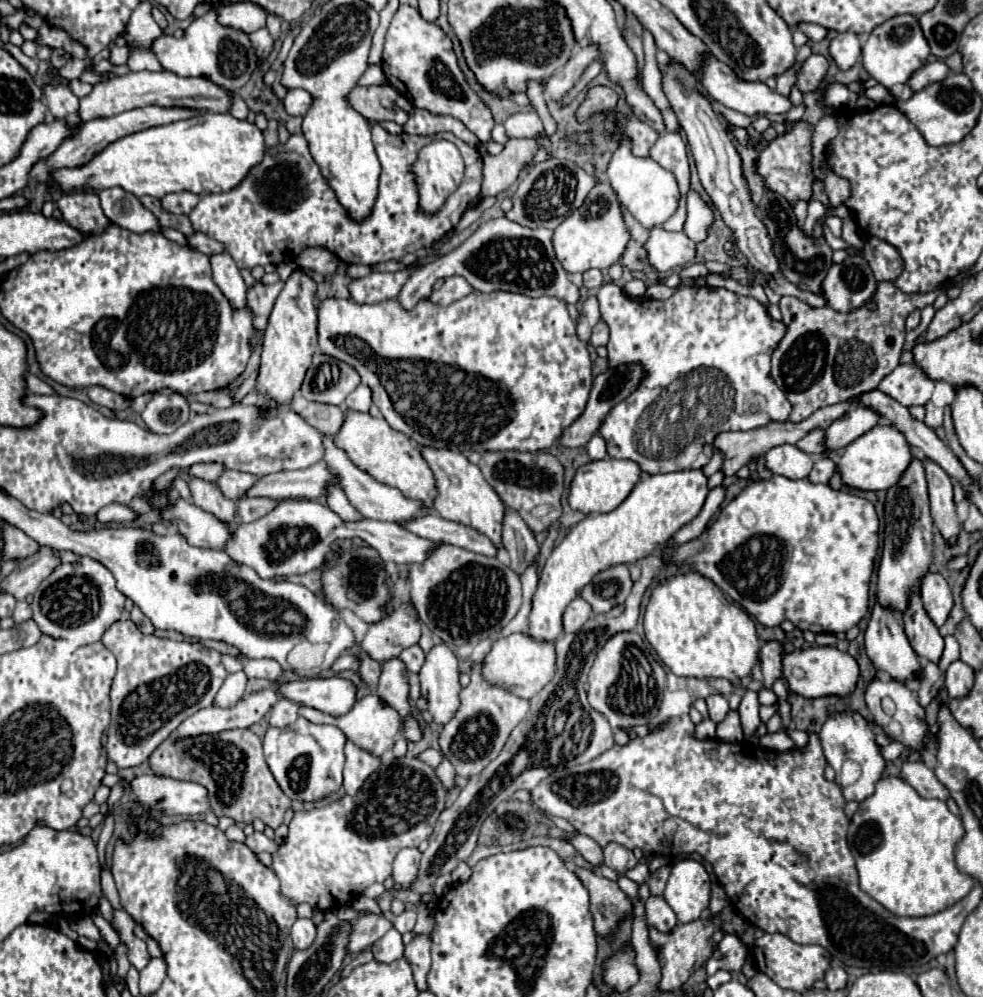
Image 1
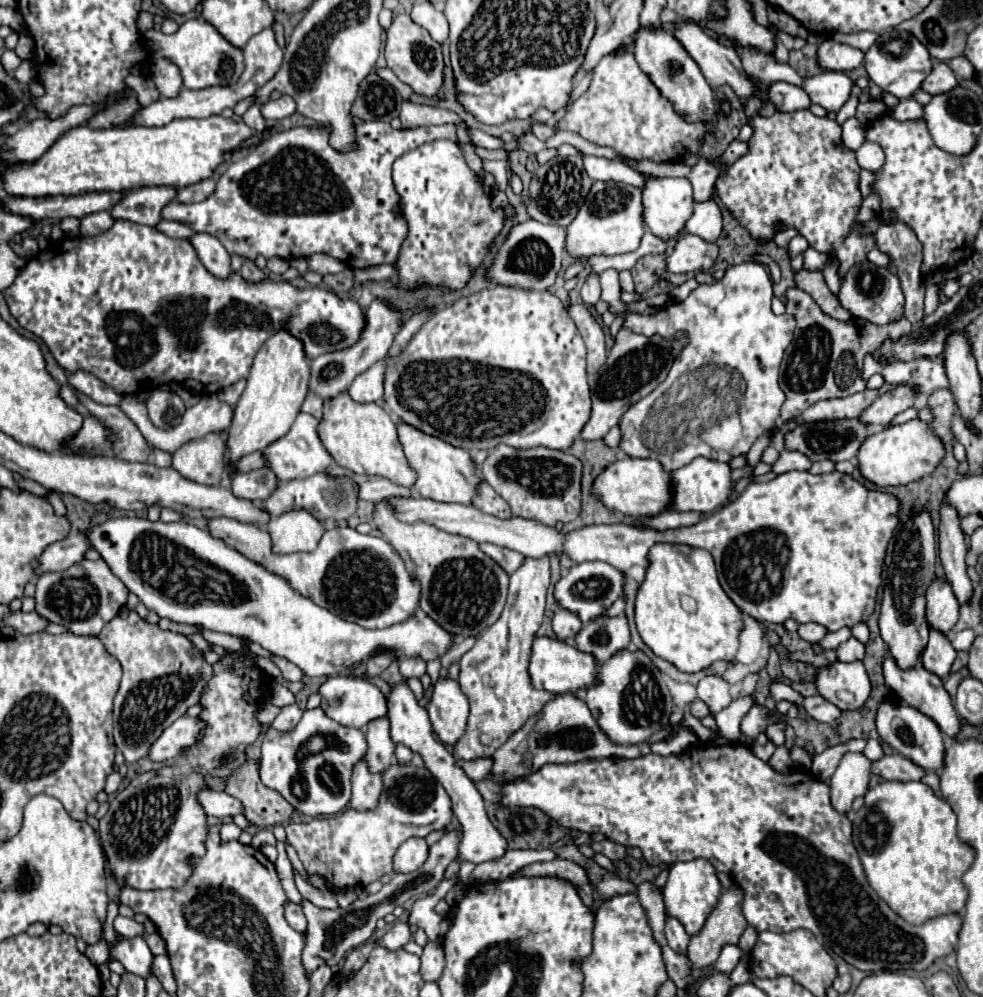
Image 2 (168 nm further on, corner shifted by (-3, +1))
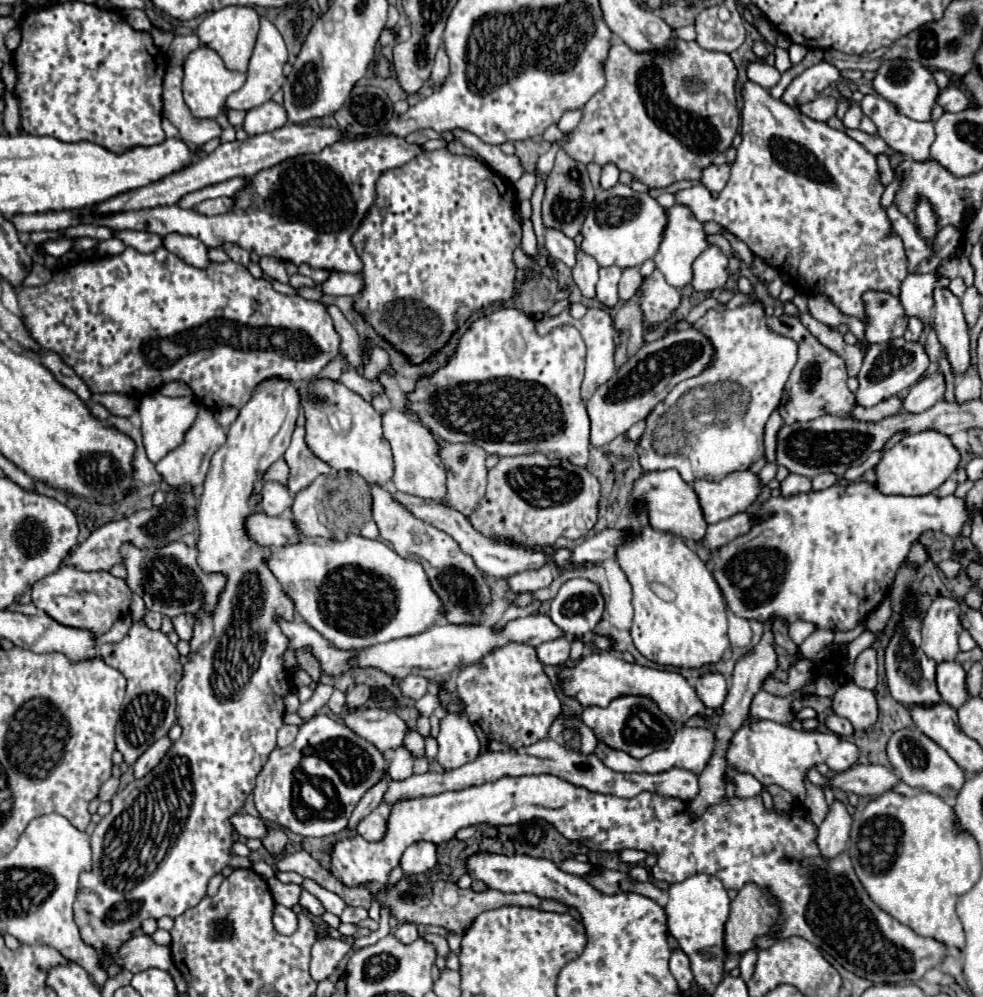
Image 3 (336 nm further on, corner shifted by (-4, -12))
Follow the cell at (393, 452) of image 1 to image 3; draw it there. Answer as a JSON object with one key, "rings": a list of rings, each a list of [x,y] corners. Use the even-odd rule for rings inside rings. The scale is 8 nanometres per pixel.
{"rings":[[[311,378],[297,386],[305,414],[305,442],[309,450],[335,470],[353,470],[369,484],[387,484],[393,476],[393,454],[383,436],[381,414],[339,380]]]}

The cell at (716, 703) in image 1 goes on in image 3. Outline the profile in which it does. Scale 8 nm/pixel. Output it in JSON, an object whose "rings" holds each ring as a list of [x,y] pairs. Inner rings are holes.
{"rings":[[[707,672],[697,678],[695,690],[707,708],[721,708],[727,696],[727,678],[719,672]]]}

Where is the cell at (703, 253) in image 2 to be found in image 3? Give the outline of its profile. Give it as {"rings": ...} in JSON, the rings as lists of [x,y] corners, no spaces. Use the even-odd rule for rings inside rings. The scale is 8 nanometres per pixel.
{"rings":[[[709,246],[693,264],[693,288],[697,292],[721,290],[729,278],[729,258],[717,246]]]}

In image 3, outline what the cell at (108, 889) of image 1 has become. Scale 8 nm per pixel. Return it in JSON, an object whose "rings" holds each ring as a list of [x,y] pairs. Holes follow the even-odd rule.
{"rings":[[[147,934],[133,936],[119,950],[119,964],[129,972],[143,972],[149,968],[169,970],[173,966],[173,956],[169,946],[159,946]]]}

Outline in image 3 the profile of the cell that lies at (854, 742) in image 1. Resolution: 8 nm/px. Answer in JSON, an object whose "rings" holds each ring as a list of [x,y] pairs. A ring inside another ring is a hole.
{"rings":[[[835,800],[817,832],[817,846],[821,856],[831,860],[833,856],[845,852],[849,844],[849,830],[851,830],[851,816],[845,810],[845,806]]]}

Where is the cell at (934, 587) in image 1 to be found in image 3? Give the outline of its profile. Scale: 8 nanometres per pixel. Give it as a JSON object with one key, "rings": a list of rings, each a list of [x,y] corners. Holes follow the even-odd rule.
{"rings":[[[935,598],[925,614],[921,632],[921,648],[931,660],[937,664],[953,662],[959,652],[957,638],[963,632],[959,602],[955,598]]]}

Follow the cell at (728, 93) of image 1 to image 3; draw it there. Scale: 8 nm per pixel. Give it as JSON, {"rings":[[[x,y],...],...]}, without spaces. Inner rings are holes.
{"rings":[[[819,96],[817,100],[809,102],[809,104],[803,104],[801,106],[801,112],[813,120],[819,120],[819,122],[827,122],[831,116],[835,116],[837,112],[837,100],[833,96]]]}

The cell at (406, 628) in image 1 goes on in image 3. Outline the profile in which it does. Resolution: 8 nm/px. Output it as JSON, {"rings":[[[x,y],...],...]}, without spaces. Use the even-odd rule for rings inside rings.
{"rings":[[[357,684],[351,692],[347,692],[347,708],[349,710],[363,708],[367,700],[369,700],[369,686],[367,684]]]}

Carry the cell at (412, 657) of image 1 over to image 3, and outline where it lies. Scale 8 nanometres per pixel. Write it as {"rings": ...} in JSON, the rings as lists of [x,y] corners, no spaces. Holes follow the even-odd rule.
{"rings":[[[407,676],[401,684],[403,696],[407,696],[411,700],[423,698],[427,694],[427,688],[429,688],[429,682],[423,676]]]}

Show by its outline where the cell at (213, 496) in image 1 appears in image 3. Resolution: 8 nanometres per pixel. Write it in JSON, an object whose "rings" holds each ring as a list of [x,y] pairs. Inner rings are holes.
{"rings":[[[199,406],[197,412],[197,420],[193,422],[193,428],[189,428],[189,432],[185,432],[185,440],[173,448],[173,452],[169,452],[161,462],[157,462],[157,470],[163,476],[163,480],[171,486],[171,488],[179,488],[189,484],[191,488],[199,488],[205,480],[205,474],[209,470],[209,462],[211,456],[225,444],[225,432],[219,426],[219,422],[213,416],[213,410]]]}

